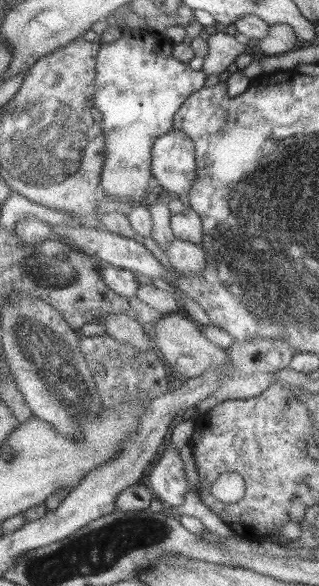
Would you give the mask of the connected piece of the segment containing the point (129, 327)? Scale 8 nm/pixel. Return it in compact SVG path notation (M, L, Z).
M105 314L103 318L95 318L93 322L104 326L105 335L123 344L135 346L135 350L145 352L147 348L153 347L144 327L133 320L130 314Z

